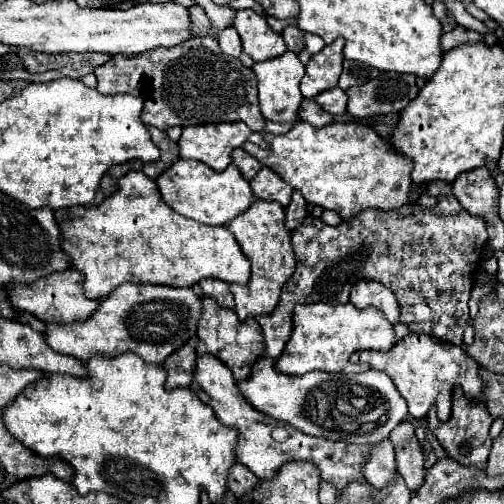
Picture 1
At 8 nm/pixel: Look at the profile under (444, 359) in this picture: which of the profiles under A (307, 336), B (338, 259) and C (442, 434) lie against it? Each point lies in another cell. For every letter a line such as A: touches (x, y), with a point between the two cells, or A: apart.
A: touches (372, 349)
B: touches (437, 337)
C: touches (452, 405)

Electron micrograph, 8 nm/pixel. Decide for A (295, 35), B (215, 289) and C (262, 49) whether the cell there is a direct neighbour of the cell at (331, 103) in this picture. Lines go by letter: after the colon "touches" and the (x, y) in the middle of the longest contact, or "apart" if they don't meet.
A: apart
B: apart
C: apart

